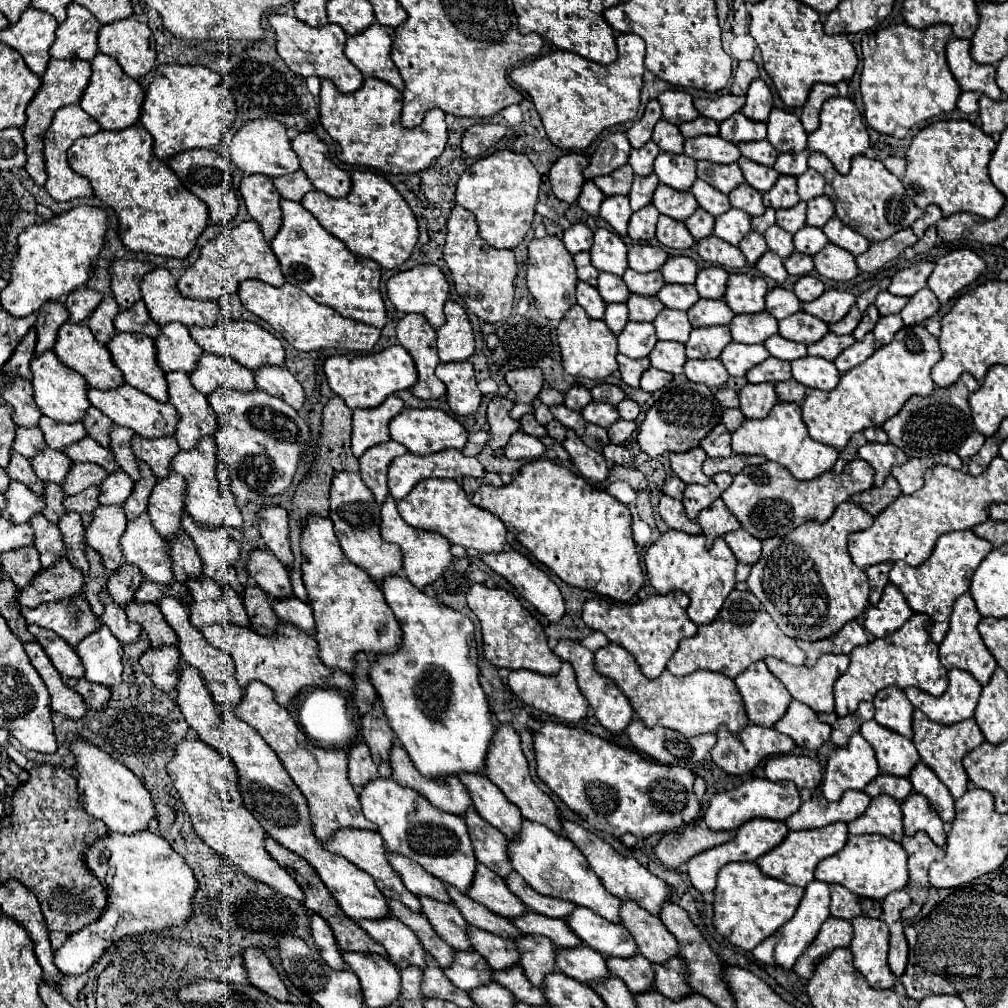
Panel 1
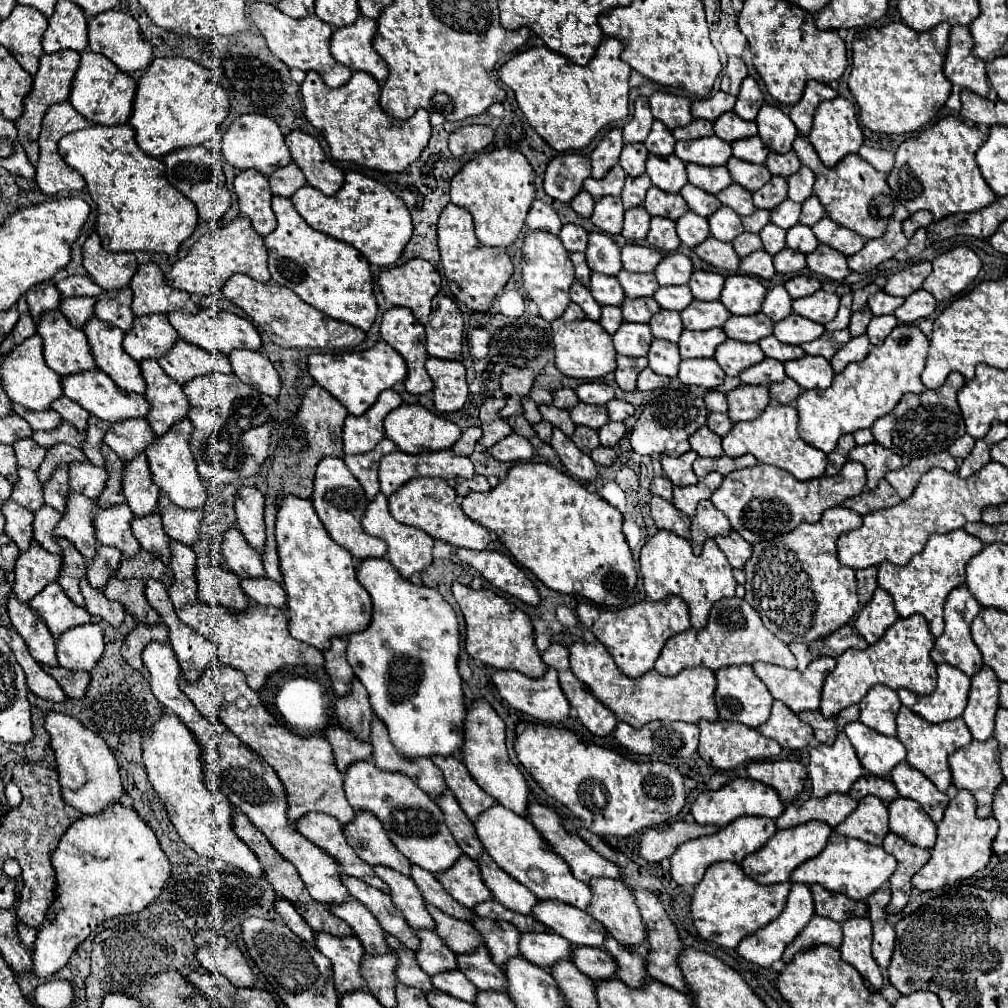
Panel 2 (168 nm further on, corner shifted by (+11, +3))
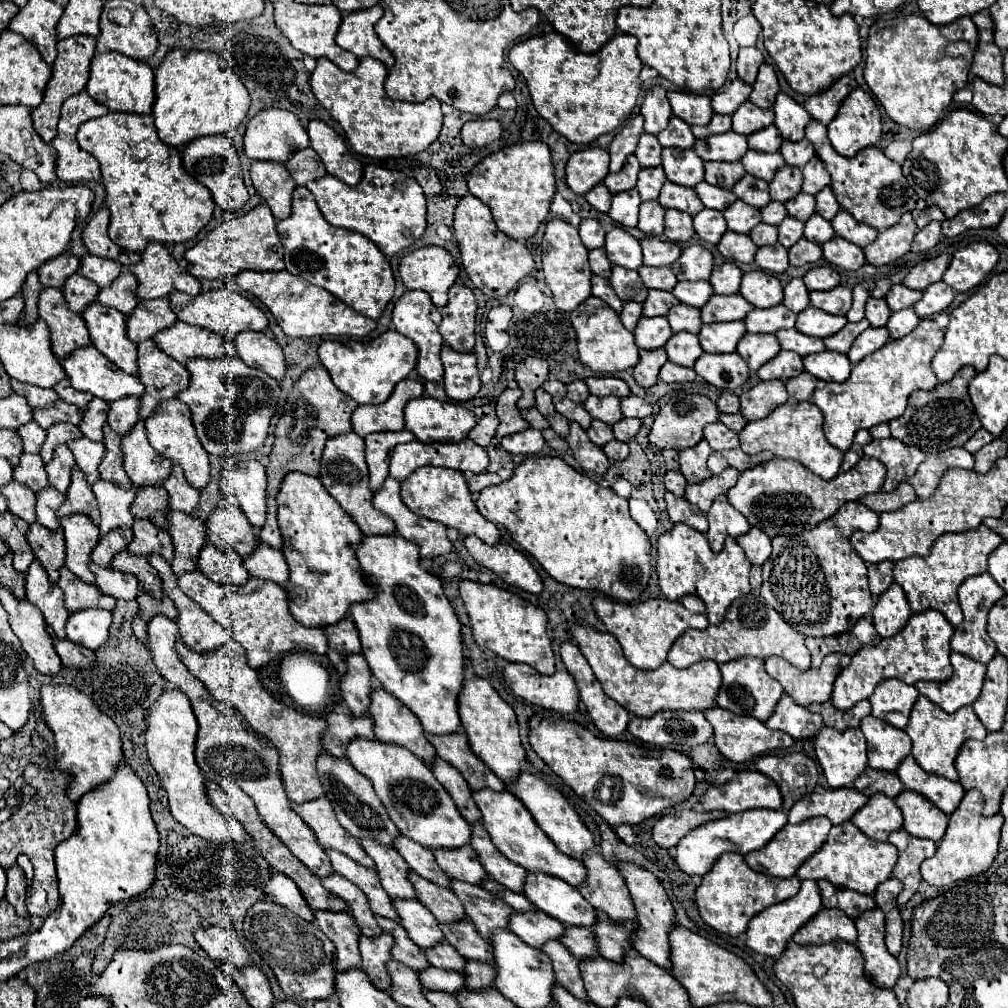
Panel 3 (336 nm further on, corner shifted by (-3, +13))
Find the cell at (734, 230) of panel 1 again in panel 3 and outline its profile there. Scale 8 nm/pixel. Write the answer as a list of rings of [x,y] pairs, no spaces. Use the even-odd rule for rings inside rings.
[[[740,199],[732,203],[728,209],[724,209],[724,217],[726,217],[728,229],[736,233],[750,233],[752,227],[756,227],[762,221],[760,211],[752,205],[742,203]]]

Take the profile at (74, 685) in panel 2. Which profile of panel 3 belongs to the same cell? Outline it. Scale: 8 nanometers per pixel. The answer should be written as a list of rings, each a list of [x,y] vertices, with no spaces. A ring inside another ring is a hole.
[[[52,635],[52,639],[54,639],[54,649],[56,649],[58,657],[62,659],[64,667],[84,669],[94,663],[94,653],[90,649],[80,647],[80,645],[72,643],[70,639],[58,639],[56,635]]]

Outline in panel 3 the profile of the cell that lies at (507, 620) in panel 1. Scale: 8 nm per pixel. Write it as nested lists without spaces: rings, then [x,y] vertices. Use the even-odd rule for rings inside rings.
[[[464,579],[460,583],[460,597],[470,615],[474,641],[482,649],[490,649],[506,661],[526,663],[542,675],[554,673],[556,659],[554,659],[554,653],[550,647],[552,641],[546,633],[548,617],[546,617],[544,609],[528,603],[526,599],[522,599],[520,595],[516,595],[508,589],[500,589],[492,583],[484,585],[478,581],[468,581],[468,579]]]

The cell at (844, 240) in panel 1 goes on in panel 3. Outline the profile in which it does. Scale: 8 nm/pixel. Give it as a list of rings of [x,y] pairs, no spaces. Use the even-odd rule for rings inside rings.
[[[838,211],[838,215],[832,219],[832,227],[834,227],[836,235],[856,243],[858,247],[870,245],[878,235],[878,231],[874,227],[868,227],[868,225],[856,221],[848,211]]]

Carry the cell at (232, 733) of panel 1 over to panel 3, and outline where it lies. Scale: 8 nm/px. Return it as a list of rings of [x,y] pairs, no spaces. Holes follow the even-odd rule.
[[[156,615],[148,623],[148,649],[152,653],[154,665],[158,667],[160,675],[172,683],[176,689],[180,689],[192,703],[194,715],[198,719],[198,739],[196,739],[196,763],[202,769],[204,777],[208,781],[220,783],[222,779],[236,781],[238,787],[252,797],[256,803],[256,809],[262,817],[262,821],[278,835],[278,839],[318,877],[328,877],[332,875],[332,865],[328,863],[326,851],[320,847],[316,835],[312,835],[312,829],[296,815],[292,813],[292,801],[286,795],[282,777],[280,777],[280,767],[278,767],[278,751],[276,747],[262,735],[258,735],[246,721],[244,717],[230,705],[220,703],[214,699],[204,685],[192,677],[192,673],[186,669],[186,665],[180,661],[178,653],[174,651],[174,645],[178,641],[178,625],[164,617]]]

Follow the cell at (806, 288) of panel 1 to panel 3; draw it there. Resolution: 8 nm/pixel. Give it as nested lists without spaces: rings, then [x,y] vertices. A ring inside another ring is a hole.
[[[812,267],[804,275],[804,283],[808,291],[828,291],[840,283],[840,275],[832,267]]]

